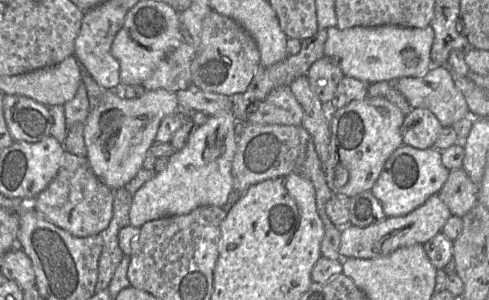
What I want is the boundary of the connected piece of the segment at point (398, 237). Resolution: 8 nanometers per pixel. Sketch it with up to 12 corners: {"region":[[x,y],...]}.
{"region":[[438,194],[407,215],[341,229],[342,258],[425,244],[451,212]]}

